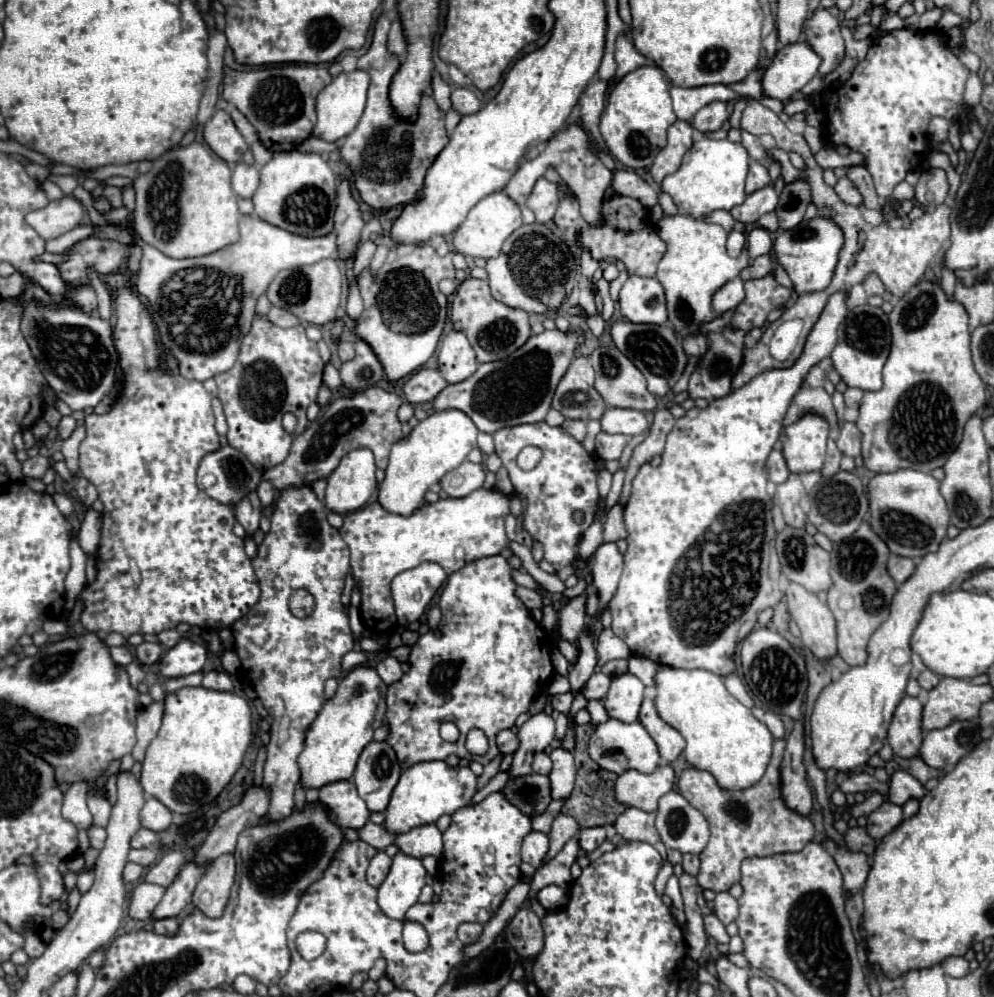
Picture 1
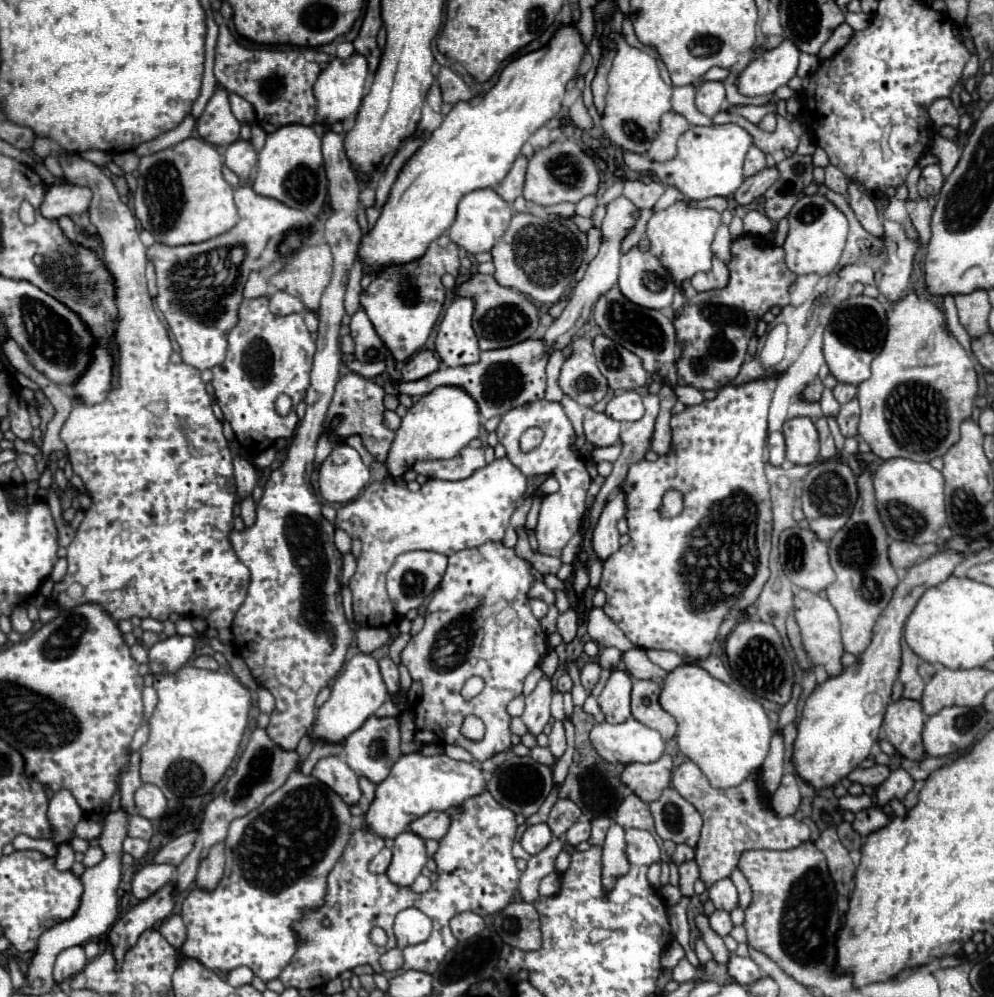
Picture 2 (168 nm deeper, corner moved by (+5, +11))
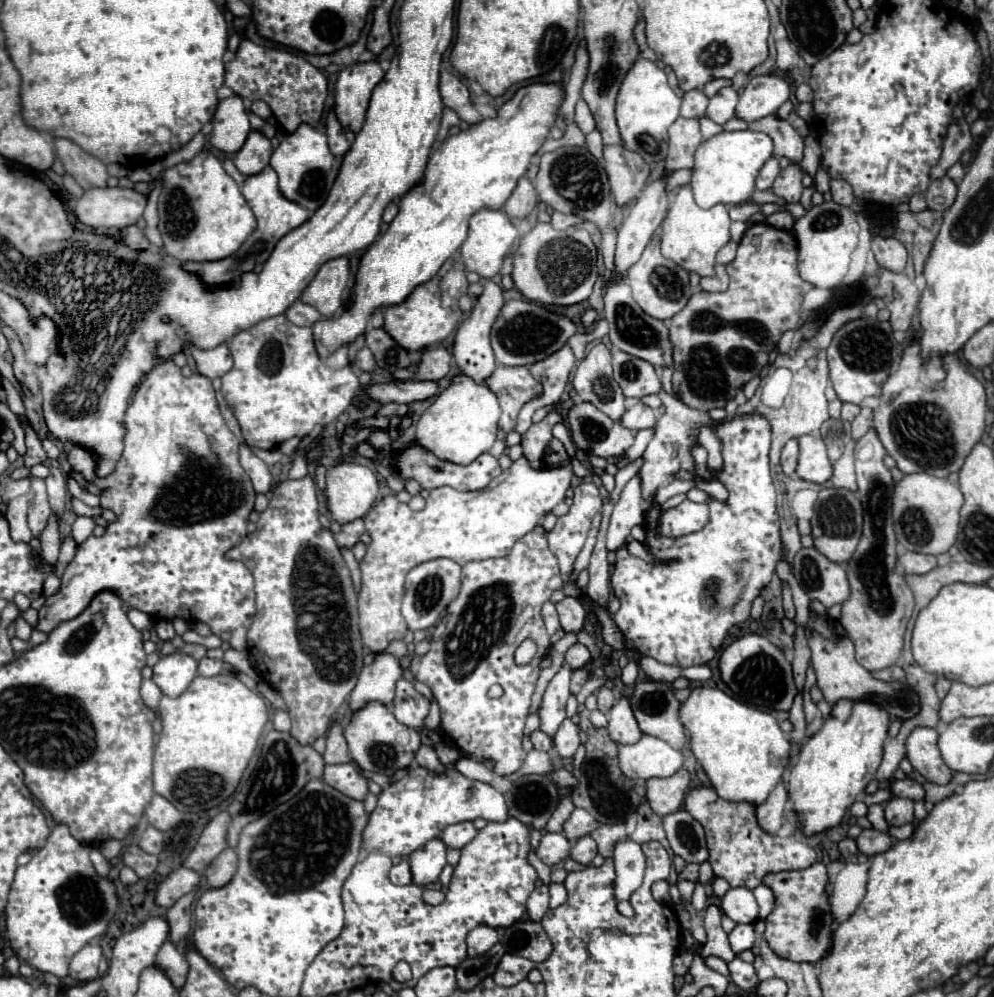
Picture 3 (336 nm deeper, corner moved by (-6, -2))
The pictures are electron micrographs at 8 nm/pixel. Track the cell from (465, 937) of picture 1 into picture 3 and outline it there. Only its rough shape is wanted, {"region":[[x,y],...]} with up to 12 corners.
{"region":[[477,926],[467,934],[467,954],[485,954],[499,942],[497,930]]}

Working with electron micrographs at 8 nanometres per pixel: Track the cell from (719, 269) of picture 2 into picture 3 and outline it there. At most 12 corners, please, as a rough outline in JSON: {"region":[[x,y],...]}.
{"region":[[715,266],[715,276],[701,278],[707,292],[727,290],[729,276],[725,268]]}

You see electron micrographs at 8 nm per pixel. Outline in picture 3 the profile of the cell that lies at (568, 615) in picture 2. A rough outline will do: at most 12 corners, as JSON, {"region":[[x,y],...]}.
{"region":[[579,642],[565,654],[571,670],[581,668],[589,658],[589,650]]}

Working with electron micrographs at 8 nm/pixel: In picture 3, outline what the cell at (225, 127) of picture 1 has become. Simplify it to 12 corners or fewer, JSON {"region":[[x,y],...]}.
{"region":[[239,96],[221,100],[211,146],[235,154],[251,126]]}

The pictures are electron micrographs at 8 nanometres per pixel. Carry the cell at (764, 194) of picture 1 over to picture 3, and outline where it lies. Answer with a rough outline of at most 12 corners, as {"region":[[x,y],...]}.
{"region":[[791,162],[771,190],[787,202],[799,202],[805,172]]}

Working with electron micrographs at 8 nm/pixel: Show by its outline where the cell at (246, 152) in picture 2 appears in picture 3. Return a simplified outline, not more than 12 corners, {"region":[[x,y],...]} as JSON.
{"region":[[251,130],[233,162],[241,174],[269,164],[271,140]]}

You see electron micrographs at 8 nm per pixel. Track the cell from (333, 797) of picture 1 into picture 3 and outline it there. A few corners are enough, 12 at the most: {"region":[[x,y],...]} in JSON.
{"region":[[327,764],[323,780],[349,798],[367,796],[351,764]]}

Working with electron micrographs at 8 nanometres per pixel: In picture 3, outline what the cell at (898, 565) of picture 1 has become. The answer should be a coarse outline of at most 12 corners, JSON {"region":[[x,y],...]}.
{"region":[[905,552],[899,564],[905,574],[927,574],[937,556]]}

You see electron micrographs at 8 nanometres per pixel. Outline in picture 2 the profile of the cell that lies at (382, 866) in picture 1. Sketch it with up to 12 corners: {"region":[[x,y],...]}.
{"region":[[384,849],[368,863],[372,873],[384,873],[392,851]]}

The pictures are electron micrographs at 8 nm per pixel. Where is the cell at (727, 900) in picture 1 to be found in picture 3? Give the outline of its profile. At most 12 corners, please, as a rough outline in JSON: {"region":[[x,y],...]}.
{"region":[[731,888],[721,910],[737,924],[753,924],[759,914],[749,888]]}

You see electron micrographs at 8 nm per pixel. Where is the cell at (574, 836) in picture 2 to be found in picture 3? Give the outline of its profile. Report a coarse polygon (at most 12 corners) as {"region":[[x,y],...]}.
{"region":[[591,836],[579,838],[571,848],[571,858],[591,864],[597,846]]}

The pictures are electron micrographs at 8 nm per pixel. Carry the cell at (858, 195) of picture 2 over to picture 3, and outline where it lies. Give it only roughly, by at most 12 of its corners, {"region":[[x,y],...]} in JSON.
{"region":[[895,238],[871,240],[871,250],[881,268],[901,272],[907,250]]}

